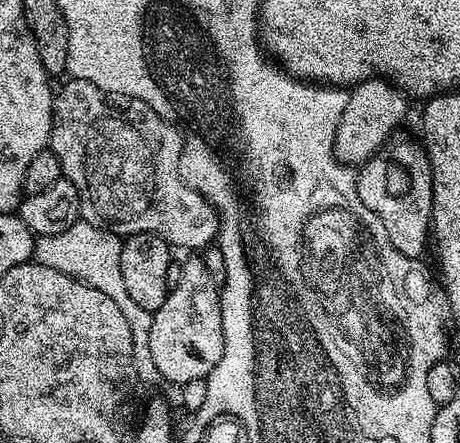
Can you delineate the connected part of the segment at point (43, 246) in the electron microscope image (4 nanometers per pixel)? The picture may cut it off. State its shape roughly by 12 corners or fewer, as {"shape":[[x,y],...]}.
{"shape":[[69,233],[38,235],[33,259],[126,311],[137,380],[162,380],[151,354],[152,311],[130,309],[120,246]]}

